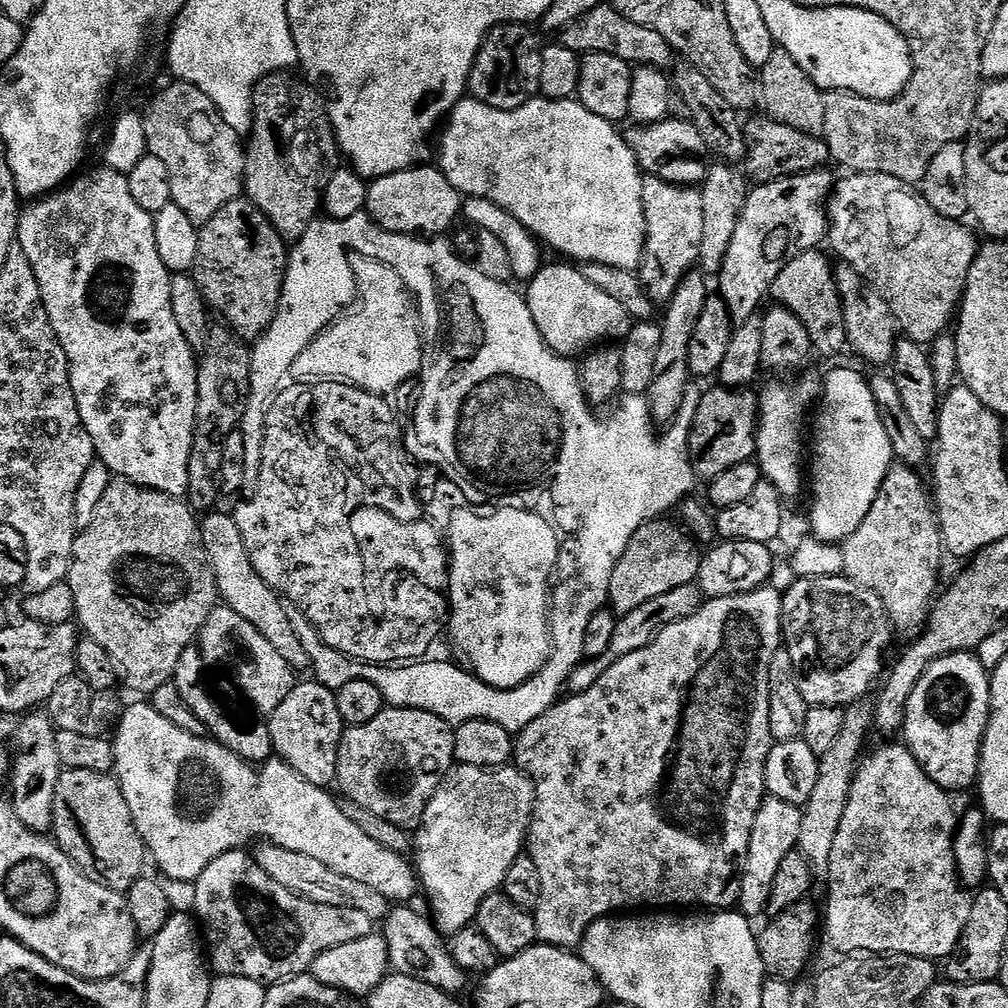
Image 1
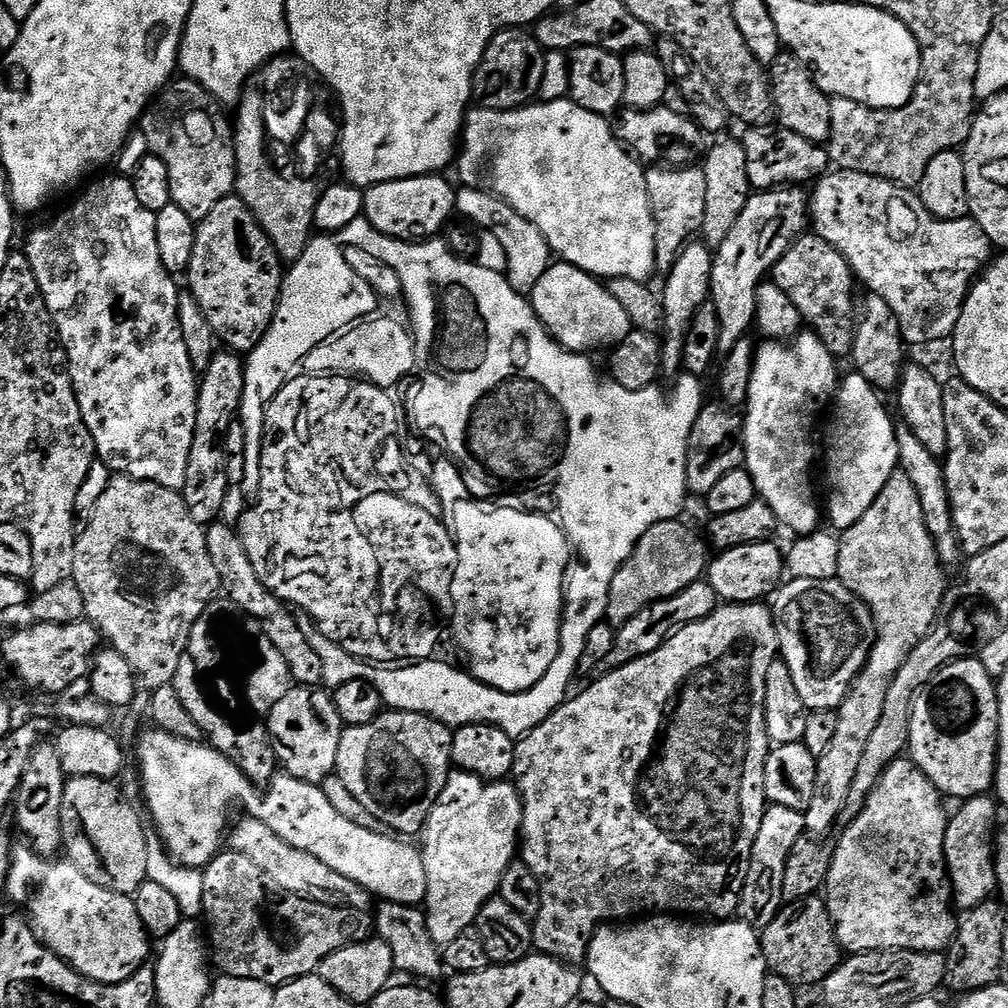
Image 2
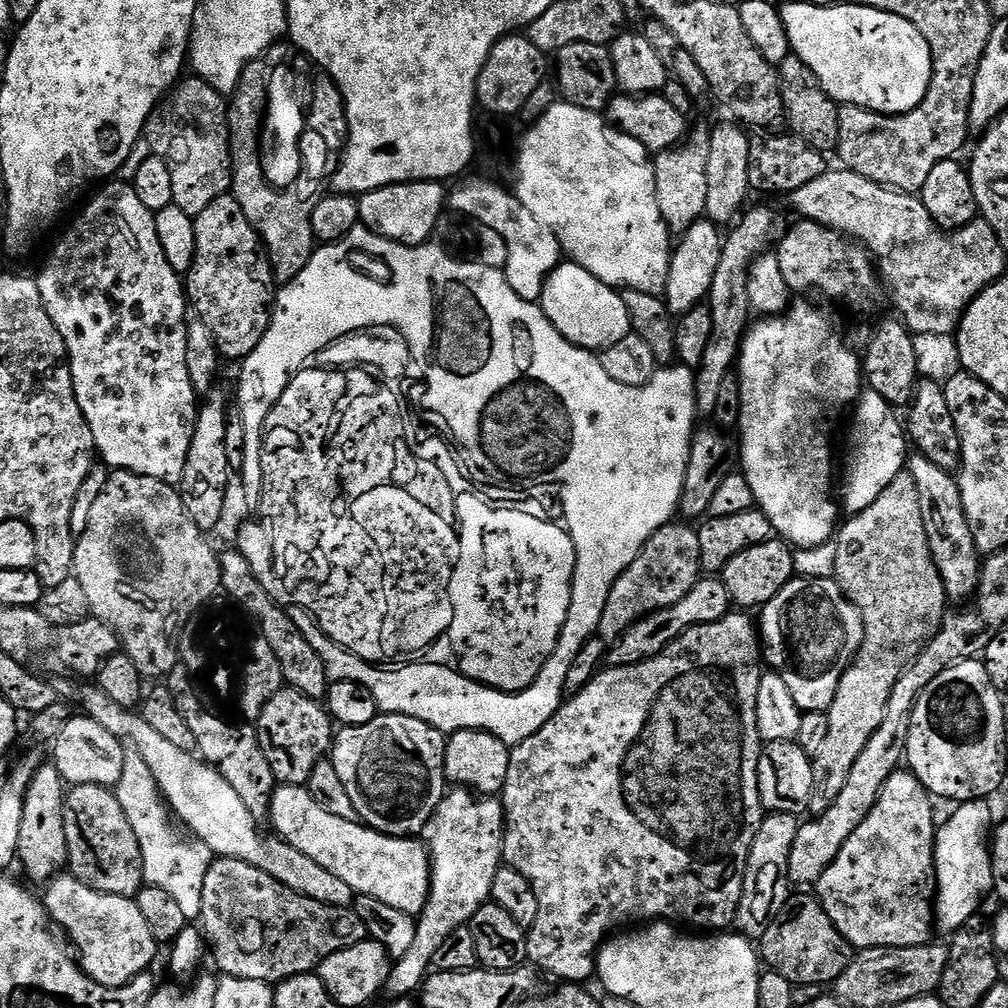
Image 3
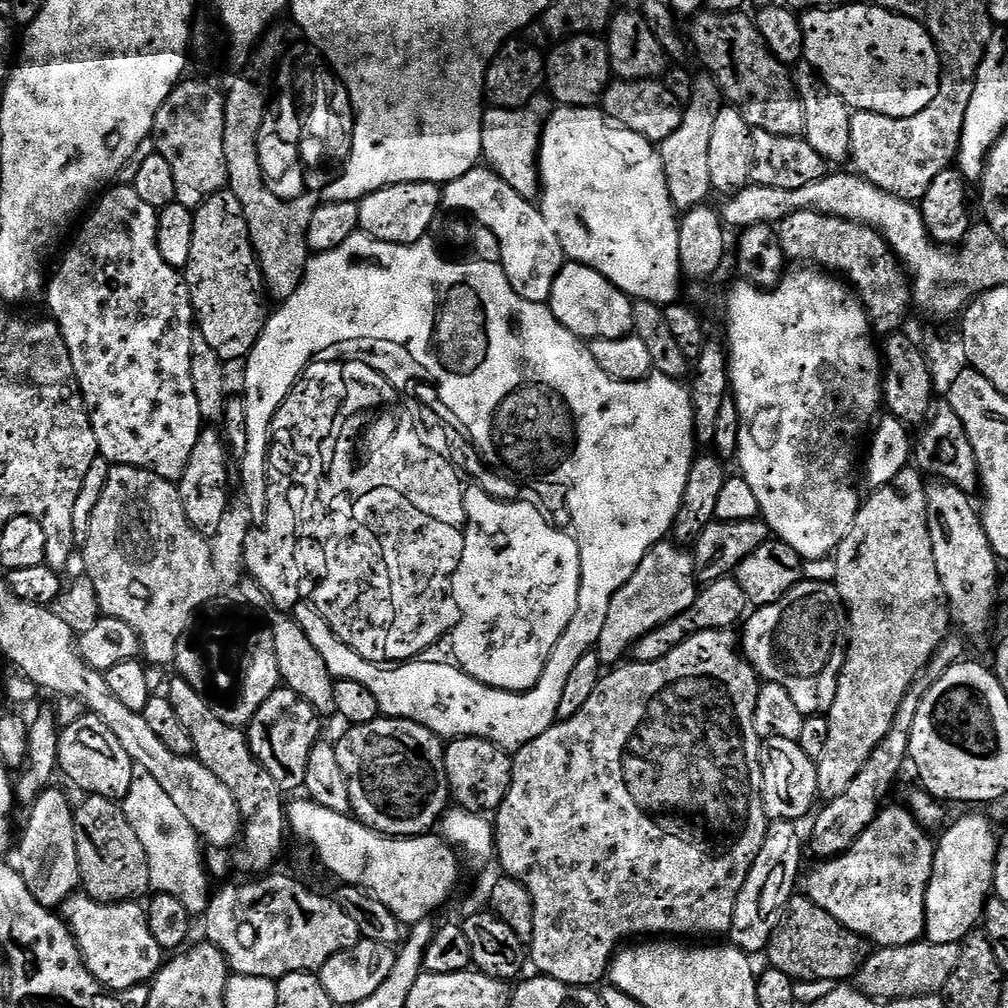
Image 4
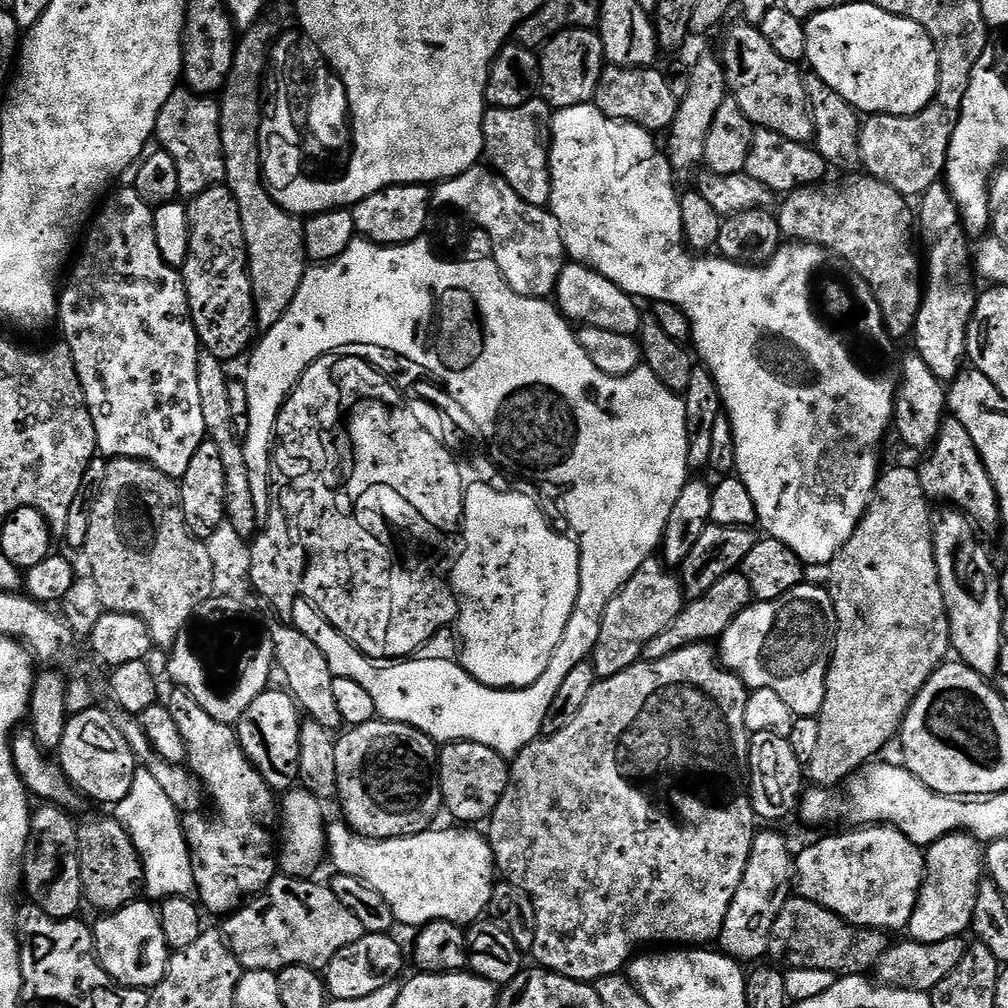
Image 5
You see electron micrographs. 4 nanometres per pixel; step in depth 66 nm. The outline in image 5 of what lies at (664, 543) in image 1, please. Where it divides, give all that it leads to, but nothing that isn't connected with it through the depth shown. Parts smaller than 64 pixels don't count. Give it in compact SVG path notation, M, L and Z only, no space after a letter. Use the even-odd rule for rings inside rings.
M656 558L642 562L634 578L630 578L630 582L622 586L610 606L606 606L606 614L602 614L598 646L594 646L590 657L597 677L602 680L614 678L614 674L622 674L622 670L641 663L646 646L654 638L658 638L658 634L662 634L662 630L666 630L666 626L670 626L674 618L678 618L685 603L684 586L675 571L665 568Z

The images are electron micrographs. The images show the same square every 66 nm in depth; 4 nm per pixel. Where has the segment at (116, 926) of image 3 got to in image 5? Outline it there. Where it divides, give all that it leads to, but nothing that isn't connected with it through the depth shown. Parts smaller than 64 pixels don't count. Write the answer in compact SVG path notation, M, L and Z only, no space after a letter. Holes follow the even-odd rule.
M140 898L114 913L101 915L99 919L96 925L94 923L91 925L90 931L94 951L100 960L100 965L106 970L106 974L110 974L110 978L115 980L121 988L143 988L145 990L157 988L162 978L166 978L170 955L165 935L162 934L159 911L147 899Z

